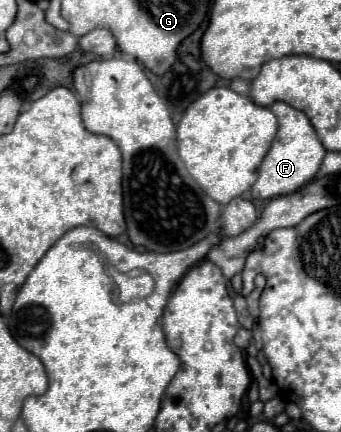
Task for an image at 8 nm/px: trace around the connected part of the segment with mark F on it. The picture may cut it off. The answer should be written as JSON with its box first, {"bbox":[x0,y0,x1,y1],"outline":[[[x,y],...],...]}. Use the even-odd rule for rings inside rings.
{"bbox":[252,102,324,200],"outline":[[[276,102],[270,106],[270,110],[276,114],[278,118],[278,134],[272,142],[270,152],[266,154],[260,172],[258,172],[258,180],[252,186],[252,198],[254,200],[268,200],[268,198],[276,198],[282,194],[290,194],[296,192],[300,186],[308,184],[310,180],[314,180],[316,172],[322,166],[324,160],[324,146],[320,144],[314,126],[310,124],[308,116],[284,102]]]}

